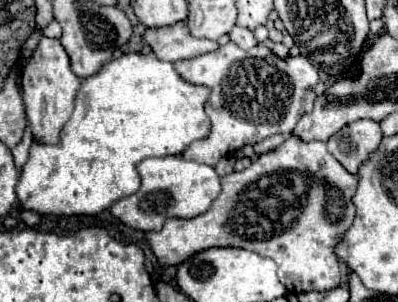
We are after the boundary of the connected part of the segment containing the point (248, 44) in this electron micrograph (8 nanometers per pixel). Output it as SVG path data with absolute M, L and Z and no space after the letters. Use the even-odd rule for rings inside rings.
M234 26L234 28L230 30L230 40L232 40L234 44L238 44L240 48L244 48L244 50L254 48L254 46L258 44L256 38L254 38L254 34L252 34L248 28L240 28L240 26Z

